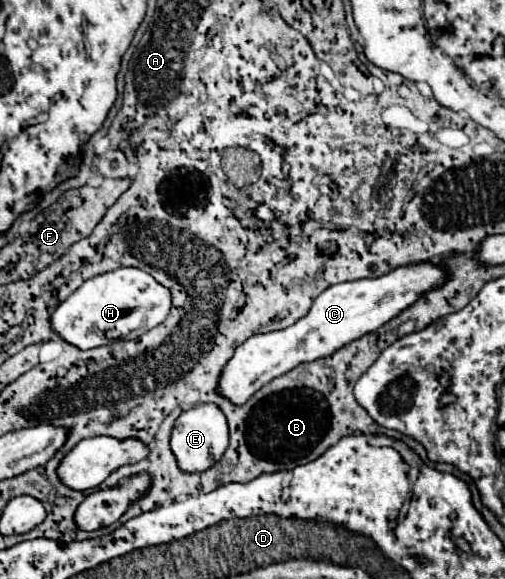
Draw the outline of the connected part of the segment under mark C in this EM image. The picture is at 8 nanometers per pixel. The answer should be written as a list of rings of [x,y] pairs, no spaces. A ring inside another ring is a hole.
[[[407,265],[399,267],[377,279],[359,279],[351,283],[337,283],[325,289],[305,317],[287,329],[259,333],[241,343],[233,357],[225,363],[221,377],[217,379],[215,393],[229,399],[233,405],[245,405],[263,385],[275,377],[295,369],[301,363],[311,363],[321,357],[333,355],[347,343],[379,329],[389,319],[407,309],[419,295],[439,287],[445,281],[445,273],[435,265]]]

